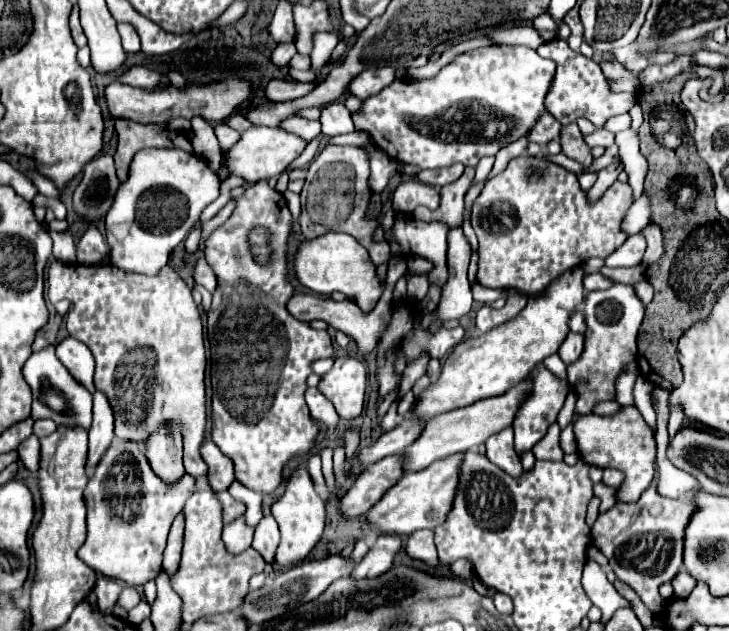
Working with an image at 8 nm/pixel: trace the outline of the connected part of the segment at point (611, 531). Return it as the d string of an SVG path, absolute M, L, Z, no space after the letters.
M656 478L652 486L634 504L616 504L600 514L592 526L592 542L608 558L618 580L628 584L652 614L664 611L666 600L659 594L662 582L670 582L682 566L684 526L692 516L692 502L672 500L656 494Z

